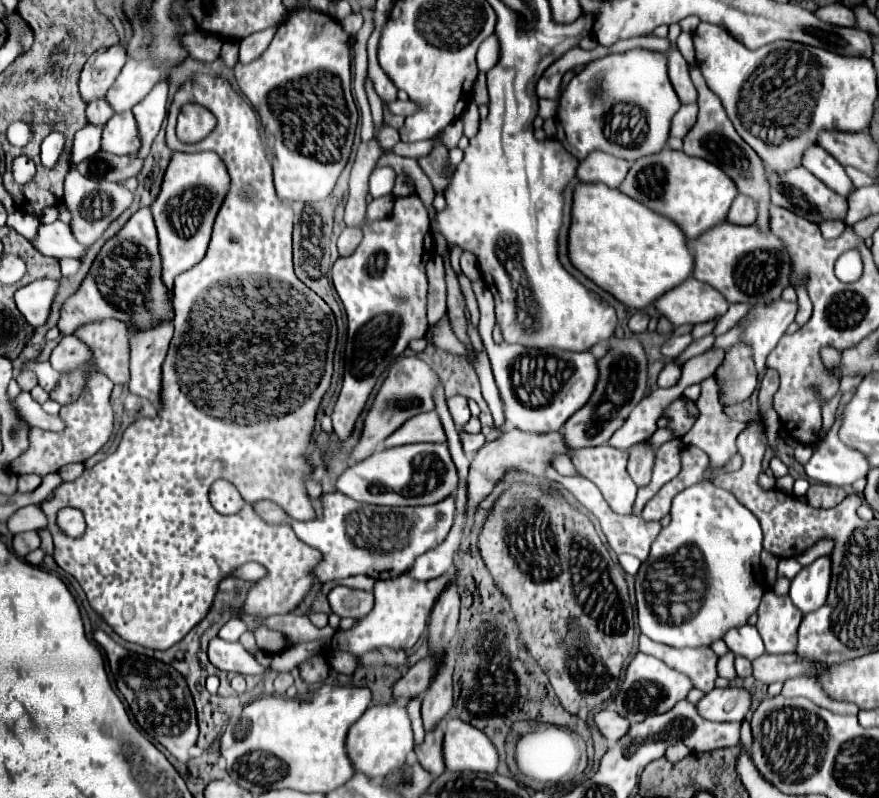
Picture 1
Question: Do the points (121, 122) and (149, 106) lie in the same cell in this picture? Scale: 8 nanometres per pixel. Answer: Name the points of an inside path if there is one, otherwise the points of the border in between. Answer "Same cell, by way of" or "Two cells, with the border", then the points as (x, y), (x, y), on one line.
Two cells, with the border (132, 110), (136, 123), (138, 124), (139, 138), (142, 142), (142, 146), (139, 148), (138, 153), (132, 155)

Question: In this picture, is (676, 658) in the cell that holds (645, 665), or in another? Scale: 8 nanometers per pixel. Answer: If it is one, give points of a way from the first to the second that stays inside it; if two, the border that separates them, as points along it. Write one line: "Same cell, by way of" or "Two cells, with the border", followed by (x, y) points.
Two cells, with the border (639, 651), (661, 659), (668, 667), (690, 677), (694, 688)

